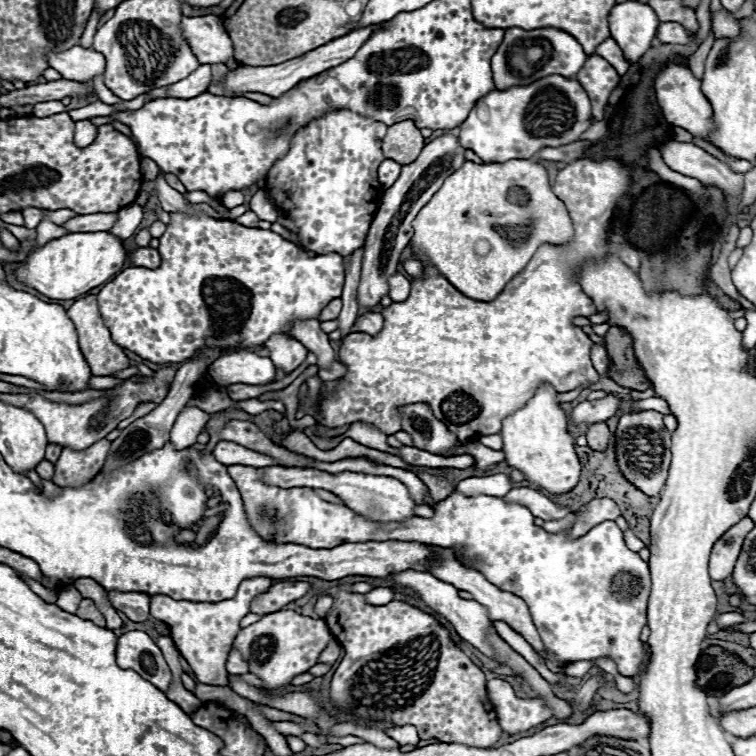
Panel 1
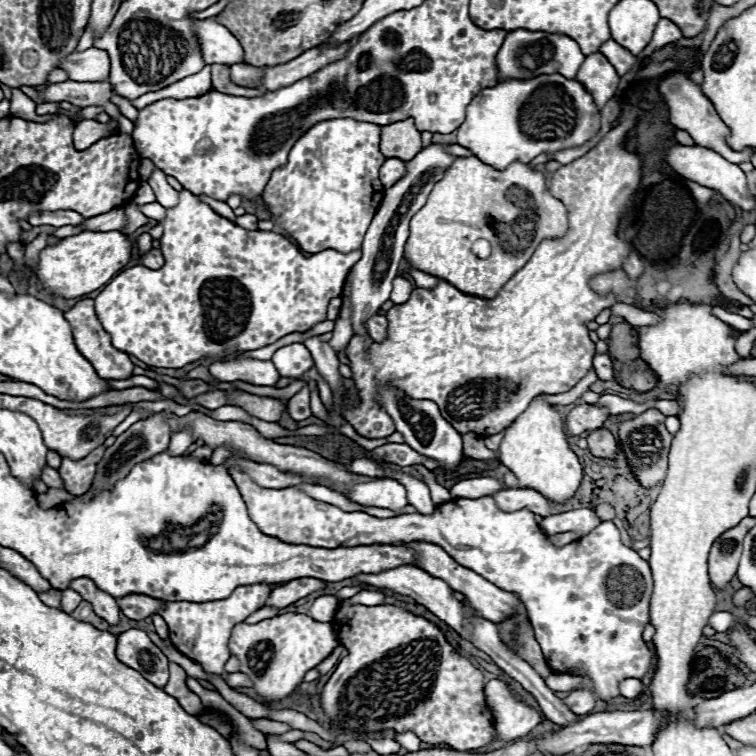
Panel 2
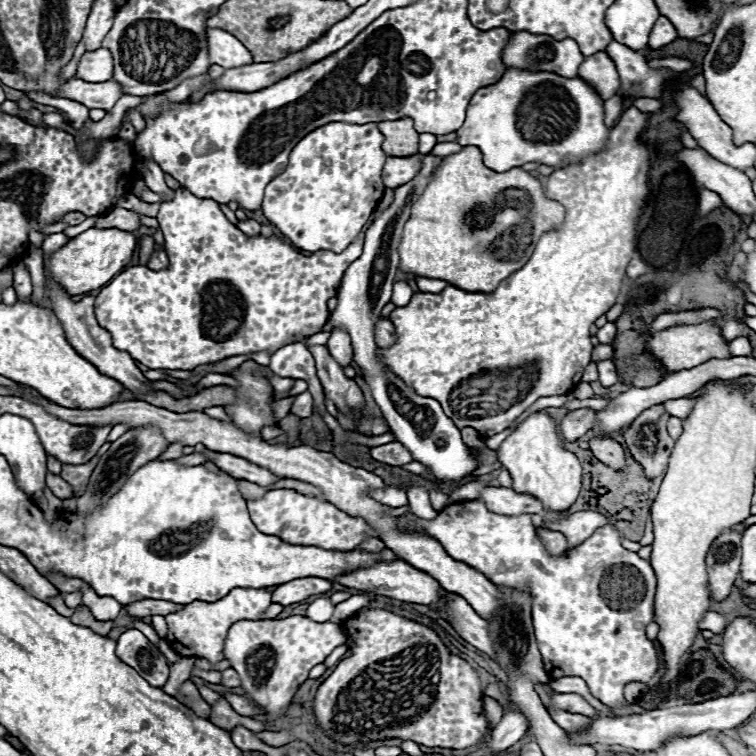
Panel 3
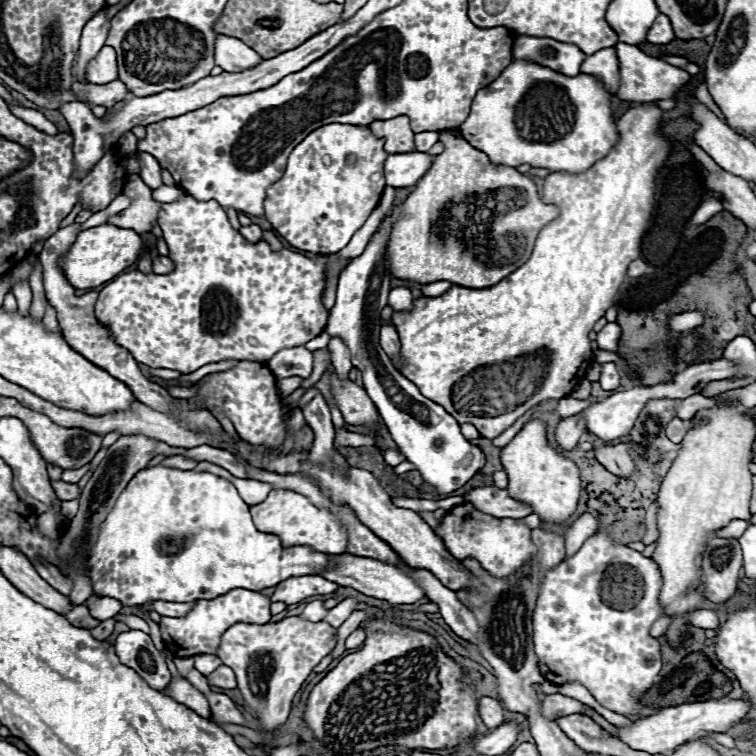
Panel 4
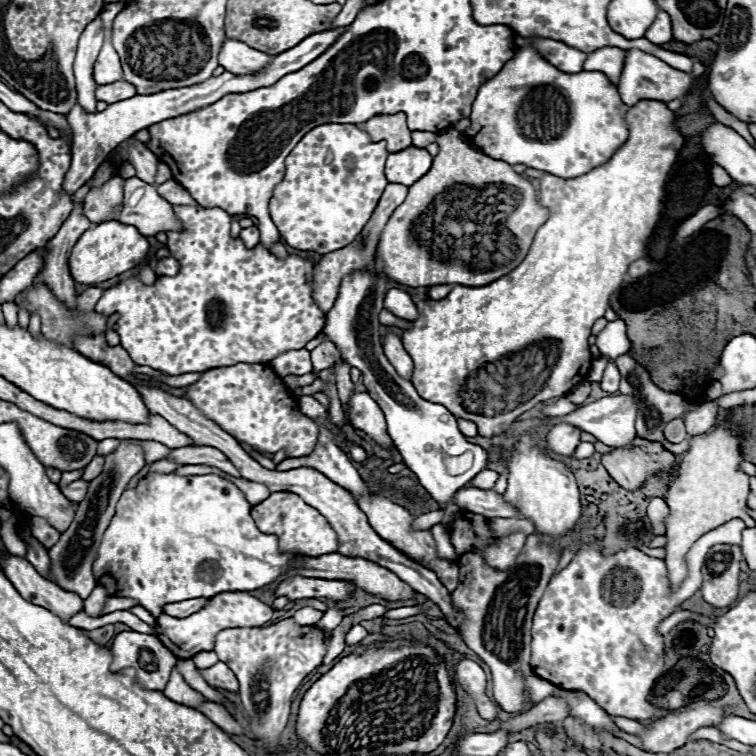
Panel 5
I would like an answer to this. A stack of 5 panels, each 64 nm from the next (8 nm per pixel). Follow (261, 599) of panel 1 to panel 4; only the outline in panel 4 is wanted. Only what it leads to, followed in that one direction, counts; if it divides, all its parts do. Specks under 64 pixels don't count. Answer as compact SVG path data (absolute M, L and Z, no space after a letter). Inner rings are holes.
M292 576L288 580L282 580L276 584L276 592L272 594L272 602L286 602L296 604L304 598L318 596L318 594L336 594L340 584L330 582L322 576Z

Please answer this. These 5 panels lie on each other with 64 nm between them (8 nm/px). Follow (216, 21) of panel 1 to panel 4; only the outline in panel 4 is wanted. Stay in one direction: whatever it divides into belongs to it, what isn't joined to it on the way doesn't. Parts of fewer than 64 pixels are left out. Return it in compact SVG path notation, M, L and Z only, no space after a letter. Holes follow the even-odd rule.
M218 34L216 38L216 66L226 72L242 72L244 68L252 68L252 64L260 64L264 60L258 52L248 48L242 40Z

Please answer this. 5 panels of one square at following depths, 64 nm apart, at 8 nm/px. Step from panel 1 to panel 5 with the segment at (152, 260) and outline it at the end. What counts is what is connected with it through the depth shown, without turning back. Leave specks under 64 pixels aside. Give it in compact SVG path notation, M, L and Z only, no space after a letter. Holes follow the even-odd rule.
M172 256L160 260L160 262L158 262L158 268L156 268L156 272L158 272L160 276L176 276L178 270L180 270L180 264L178 264L178 260L172 258Z

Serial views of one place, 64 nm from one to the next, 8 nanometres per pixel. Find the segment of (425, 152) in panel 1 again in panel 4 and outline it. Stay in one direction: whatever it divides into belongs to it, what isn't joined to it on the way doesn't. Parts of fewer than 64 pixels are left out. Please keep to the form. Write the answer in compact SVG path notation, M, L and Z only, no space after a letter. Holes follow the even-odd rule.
M402 204L392 212L392 216L384 220L378 234L370 238L364 254L354 258L352 264L348 264L342 270L338 280L336 304L334 308L330 308L328 324L324 332L330 334L332 338L342 338L342 342L348 346L350 360L362 372L364 388L368 396L374 400L398 450L406 456L410 464L414 464L414 468L420 472L422 480L434 490L434 494L446 498L454 490L462 488L478 470L482 470L486 458L478 446L474 446L460 434L460 424L452 416L448 416L448 412L440 404L424 398L418 392L418 388L394 368L392 360L384 354L384 350L378 344L380 326L382 326L380 310L388 302L390 280L392 280L386 242L392 222L398 218L400 208ZM466 454L472 454L472 460L470 466L462 468L460 462L466 458Z

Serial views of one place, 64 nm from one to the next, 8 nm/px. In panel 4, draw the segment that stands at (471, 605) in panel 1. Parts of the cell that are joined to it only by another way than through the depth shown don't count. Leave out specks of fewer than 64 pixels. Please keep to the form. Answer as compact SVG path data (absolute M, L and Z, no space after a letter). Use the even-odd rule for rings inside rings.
M336 554L336 556L332 556L332 568L328 568L324 572L318 572L318 574L324 576L326 580L332 580L332 582L340 584L340 586L352 586L354 590L358 590L366 596L386 600L390 606L414 604L416 600L424 598L424 590L410 576L406 576L406 572L402 568L396 568L392 564L382 564L378 560L364 558L364 556Z

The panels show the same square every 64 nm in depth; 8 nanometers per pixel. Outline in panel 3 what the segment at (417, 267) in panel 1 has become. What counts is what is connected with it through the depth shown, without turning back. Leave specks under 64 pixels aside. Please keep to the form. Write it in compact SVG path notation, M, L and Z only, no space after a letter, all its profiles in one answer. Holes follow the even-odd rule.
M416 278L416 282L418 282L418 288L422 292L428 292L428 294L442 292L448 286L444 280L432 280L432 278Z

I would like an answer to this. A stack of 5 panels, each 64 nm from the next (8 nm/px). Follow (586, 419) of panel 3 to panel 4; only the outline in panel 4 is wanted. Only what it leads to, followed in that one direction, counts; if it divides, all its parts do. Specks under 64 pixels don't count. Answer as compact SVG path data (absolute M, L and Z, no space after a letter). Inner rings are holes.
M570 416L560 420L560 424L554 430L554 442L560 450L574 450L578 446L580 436L586 432L584 420L580 416Z

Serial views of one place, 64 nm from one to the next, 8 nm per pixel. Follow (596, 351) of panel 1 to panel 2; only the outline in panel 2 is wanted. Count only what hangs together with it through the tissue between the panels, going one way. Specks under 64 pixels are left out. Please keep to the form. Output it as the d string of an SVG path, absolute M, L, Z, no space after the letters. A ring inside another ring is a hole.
M596 354L596 356L594 356L594 370L596 370L596 374L598 374L600 380L604 380L604 382L614 380L610 356L606 356L606 354Z

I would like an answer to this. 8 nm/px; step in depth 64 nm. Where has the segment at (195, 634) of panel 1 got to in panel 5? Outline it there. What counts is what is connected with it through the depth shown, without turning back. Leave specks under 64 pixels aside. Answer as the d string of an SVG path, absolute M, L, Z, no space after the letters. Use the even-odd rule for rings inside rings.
M224 592L208 600L208 604L186 618L174 618L168 614L160 614L156 620L156 630L160 642L174 652L178 658L192 658L198 652L210 652L214 648L216 634L226 628L252 628L262 626L272 618L272 608L258 598L254 598L250 592Z

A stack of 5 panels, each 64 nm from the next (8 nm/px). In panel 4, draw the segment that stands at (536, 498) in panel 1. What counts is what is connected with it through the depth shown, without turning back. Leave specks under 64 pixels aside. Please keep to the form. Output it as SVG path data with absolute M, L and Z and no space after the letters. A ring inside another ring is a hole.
M496 486L472 488L468 494L464 494L464 502L496 518L524 518L532 514L532 510L526 504L510 498L508 490L500 490Z

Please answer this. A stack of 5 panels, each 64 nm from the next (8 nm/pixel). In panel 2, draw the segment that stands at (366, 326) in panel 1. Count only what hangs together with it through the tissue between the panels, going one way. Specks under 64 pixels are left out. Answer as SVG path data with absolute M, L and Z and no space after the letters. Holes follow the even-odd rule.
M374 316L368 320L368 334L374 342L382 342L386 340L386 334L388 334L388 320L386 316Z

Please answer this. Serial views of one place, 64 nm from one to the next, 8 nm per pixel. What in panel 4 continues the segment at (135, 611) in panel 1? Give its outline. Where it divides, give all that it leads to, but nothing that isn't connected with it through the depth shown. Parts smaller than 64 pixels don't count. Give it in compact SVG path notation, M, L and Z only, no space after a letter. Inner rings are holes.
M158 600L158 602L152 602L152 606L140 606L140 608L146 612L150 608L154 608L162 616L186 616L194 606L196 606L196 602L192 602L192 604L164 604L162 600Z

